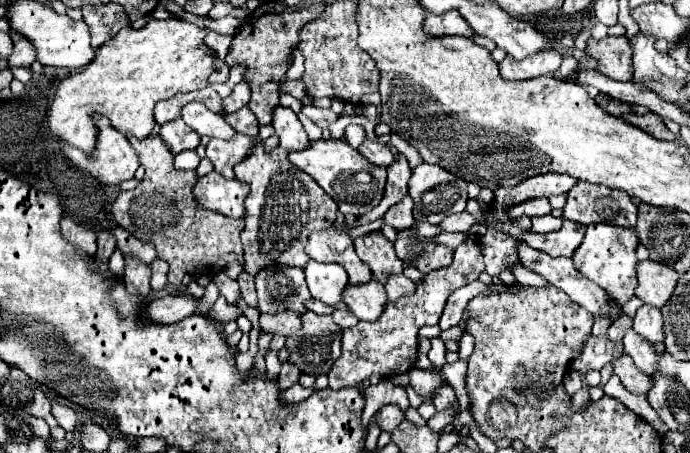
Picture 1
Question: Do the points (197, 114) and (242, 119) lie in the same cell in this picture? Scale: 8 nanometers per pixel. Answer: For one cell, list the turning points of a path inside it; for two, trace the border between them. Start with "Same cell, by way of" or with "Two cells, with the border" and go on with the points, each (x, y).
Two cells, with the border (224, 115), (224, 119), (238, 133)

